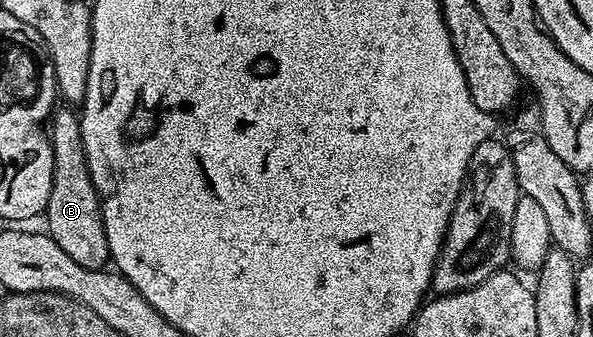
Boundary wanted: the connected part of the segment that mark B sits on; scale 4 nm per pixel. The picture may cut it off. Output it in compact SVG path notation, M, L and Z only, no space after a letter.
M59 106L49 117L49 135L53 146L53 186L45 209L45 231L57 242L57 246L61 246L61 250L65 250L65 254L69 254L69 258L73 258L73 262L77 262L77 266L99 270L108 263L111 251L103 229L99 193L93 186L85 158L79 116L70 111L74 112L70 107Z

